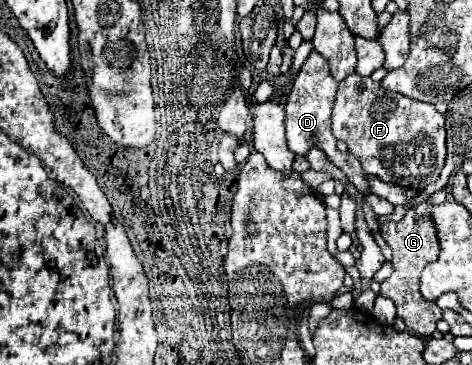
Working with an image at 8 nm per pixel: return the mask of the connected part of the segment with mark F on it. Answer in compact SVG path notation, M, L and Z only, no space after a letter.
M350 74L338 86L332 126L336 140L348 144L368 176L412 190L424 190L440 176L446 160L446 130L444 116L432 104L388 92L372 78Z

